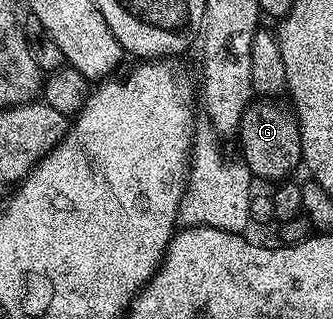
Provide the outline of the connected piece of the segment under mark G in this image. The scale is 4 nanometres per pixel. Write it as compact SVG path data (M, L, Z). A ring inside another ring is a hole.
M263 96L252 101L241 116L237 127L241 160L246 164L256 179L264 178L270 184L292 177L295 169L300 169L303 161L299 119L294 109L286 101L278 102L275 96Z

